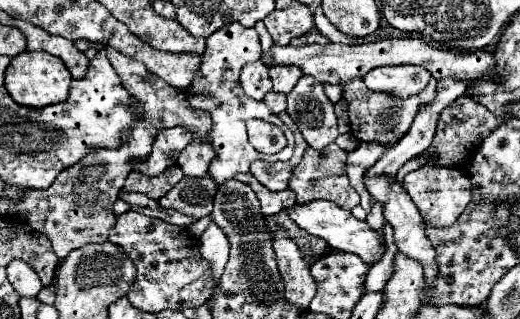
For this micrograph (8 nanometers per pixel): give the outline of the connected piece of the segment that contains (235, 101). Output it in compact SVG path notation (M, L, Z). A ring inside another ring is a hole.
M237 22L225 24L223 28L219 28L219 32L213 32L207 38L205 56L203 56L203 62L201 62L201 68L197 74L198 78L201 78L201 84L193 85L192 83L187 89L187 93L189 96L203 95L202 101L200 99L189 99L189 103L195 109L208 111L212 117L213 130L211 130L211 142L215 144L216 155L209 166L208 173L211 178L218 185L223 184L229 178L235 178L239 182L249 184L255 190L257 198L261 200L261 212L265 216L273 216L279 210L295 205L296 196L292 190L283 190L283 192L275 194L269 188L265 188L261 182L257 182L257 178L251 174L251 170L249 170L251 162L253 160L265 160L265 156L259 154L249 144L245 122L249 118L259 118L259 120L265 120L265 122L275 122L275 124L279 124L283 128L283 132L285 132L285 136L289 140L287 146L295 146L295 140L293 140L293 132L263 102L251 100L243 92L241 82L239 82L239 72L241 72L241 69L247 62L259 60L259 58L261 58L261 44L259 44L257 32L253 28L245 28L243 24L237 24Z

